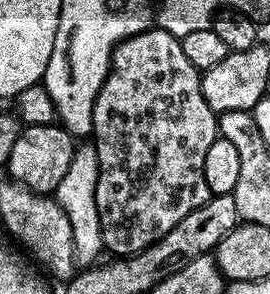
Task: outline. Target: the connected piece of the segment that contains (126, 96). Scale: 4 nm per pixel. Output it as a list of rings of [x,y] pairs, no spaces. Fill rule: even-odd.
[[[154,25],[132,37],[128,37],[124,42],[116,44],[110,58],[110,72],[96,97],[96,105],[92,113],[92,125],[94,126],[92,142],[98,154],[96,209],[100,213],[102,246],[107,252],[111,251],[109,253],[111,256],[129,257],[138,254],[139,251],[142,251],[148,245],[152,245],[157,239],[162,239],[164,233],[168,233],[168,229],[172,229],[177,223],[184,221],[184,217],[188,217],[188,213],[192,213],[192,209],[200,209],[200,205],[204,205],[210,200],[208,181],[204,181],[204,156],[208,153],[212,141],[220,138],[218,115],[210,108],[208,101],[204,101],[201,74],[194,68],[192,61],[188,61],[188,57],[184,57],[181,38],[173,35],[167,28]]]

